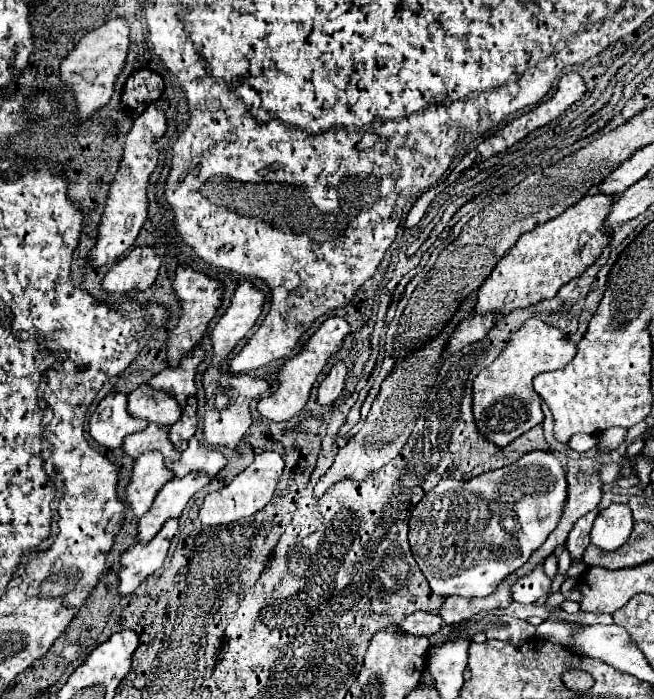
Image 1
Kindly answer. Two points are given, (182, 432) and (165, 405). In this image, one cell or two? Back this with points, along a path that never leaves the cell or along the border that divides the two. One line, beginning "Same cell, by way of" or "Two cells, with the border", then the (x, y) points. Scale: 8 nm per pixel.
Two cells, with the border (168, 428), (171, 427), (171, 425), (177, 423), (177, 421), (181, 418), (182, 408)

